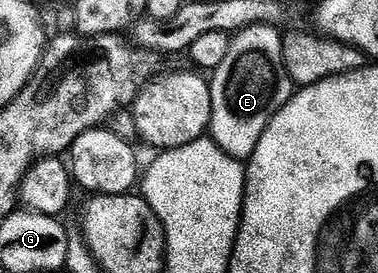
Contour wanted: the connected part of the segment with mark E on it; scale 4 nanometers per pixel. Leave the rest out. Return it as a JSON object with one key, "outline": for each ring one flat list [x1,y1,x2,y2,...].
{"outline":[[254,26,231,36,230,53,210,75,212,126,210,138,230,157,252,158,262,133,294,94,294,84,284,64,284,43,275,26]]}

